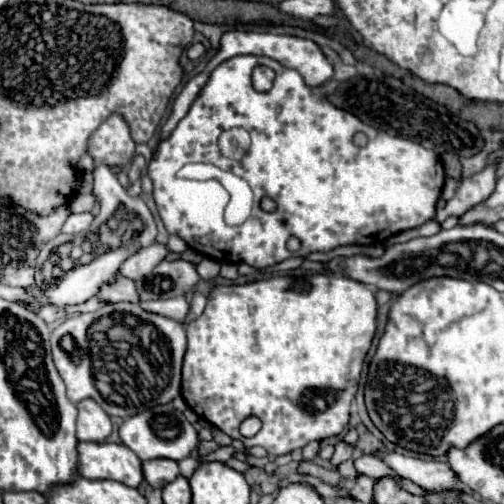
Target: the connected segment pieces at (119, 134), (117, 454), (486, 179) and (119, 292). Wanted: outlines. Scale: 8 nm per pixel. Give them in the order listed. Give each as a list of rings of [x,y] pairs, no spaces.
[[[114,115],[108,117],[96,131],[94,137],[90,137],[88,155],[98,161],[114,167],[114,165],[128,165],[134,157],[134,141],[130,137],[128,125],[122,121],[122,117]]]
[[[80,443],[80,475],[86,479],[110,479],[128,487],[144,481],[142,461],[126,445],[118,443]]]
[[[486,167],[480,173],[472,175],[466,181],[460,181],[454,199],[450,199],[440,211],[436,211],[434,221],[442,223],[446,217],[450,215],[462,215],[466,209],[478,205],[480,201],[484,201],[496,185],[496,177],[494,177],[494,167]]]
[[[116,277],[114,283],[102,285],[102,289],[100,289],[98,295],[100,295],[100,299],[104,299],[108,303],[120,303],[120,301],[138,303],[140,301],[136,285],[132,281],[126,281],[124,277]]]

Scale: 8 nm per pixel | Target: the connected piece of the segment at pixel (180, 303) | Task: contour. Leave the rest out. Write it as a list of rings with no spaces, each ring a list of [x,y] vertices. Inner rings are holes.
[[[174,297],[174,299],[156,299],[156,301],[140,301],[140,307],[144,311],[174,319],[174,321],[184,321],[188,315],[188,303],[184,297]]]

